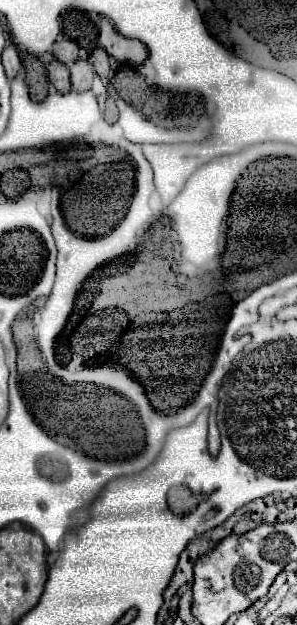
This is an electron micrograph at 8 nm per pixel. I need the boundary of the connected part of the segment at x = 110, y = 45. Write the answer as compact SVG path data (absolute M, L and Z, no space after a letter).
M101 17L99 21L99 43L119 63L127 63L131 67L137 67L147 57L147 47L139 39L123 37L107 17Z

